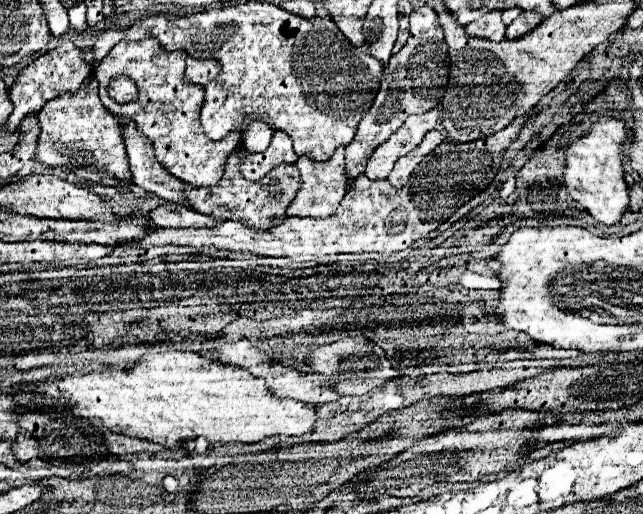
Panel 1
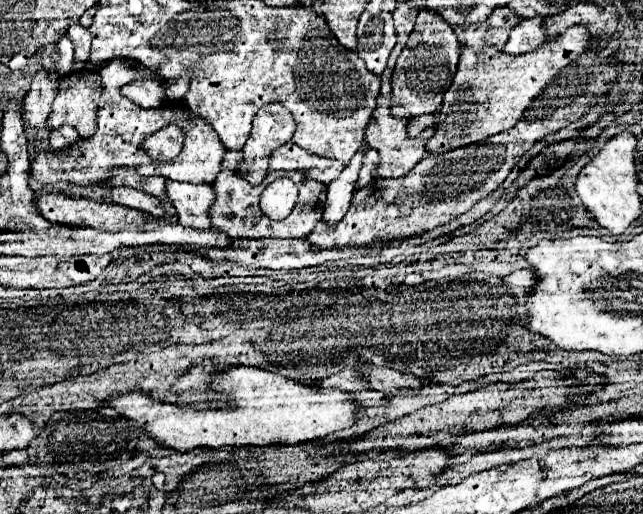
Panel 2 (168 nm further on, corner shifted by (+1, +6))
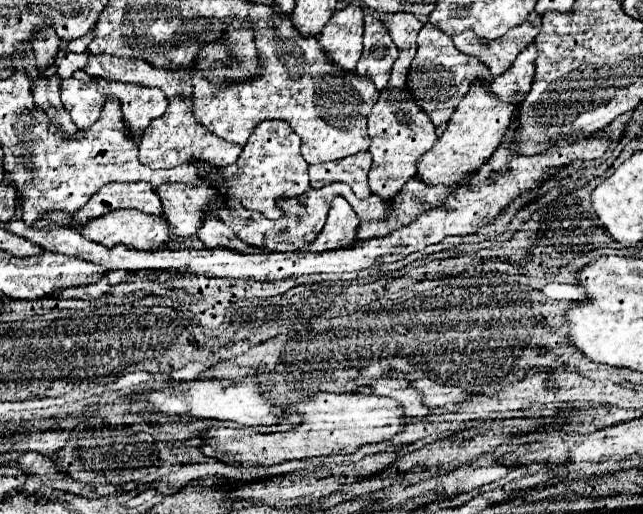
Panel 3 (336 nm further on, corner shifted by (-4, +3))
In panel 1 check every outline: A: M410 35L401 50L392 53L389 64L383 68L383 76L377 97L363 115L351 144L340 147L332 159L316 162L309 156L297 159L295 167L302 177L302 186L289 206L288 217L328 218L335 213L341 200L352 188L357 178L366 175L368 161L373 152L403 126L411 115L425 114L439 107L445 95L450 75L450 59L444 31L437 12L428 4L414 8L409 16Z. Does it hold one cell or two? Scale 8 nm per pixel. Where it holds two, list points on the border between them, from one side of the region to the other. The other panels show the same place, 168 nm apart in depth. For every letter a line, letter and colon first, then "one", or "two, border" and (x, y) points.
A: two, border (345, 147), (343, 157), (345, 186), (347, 189)

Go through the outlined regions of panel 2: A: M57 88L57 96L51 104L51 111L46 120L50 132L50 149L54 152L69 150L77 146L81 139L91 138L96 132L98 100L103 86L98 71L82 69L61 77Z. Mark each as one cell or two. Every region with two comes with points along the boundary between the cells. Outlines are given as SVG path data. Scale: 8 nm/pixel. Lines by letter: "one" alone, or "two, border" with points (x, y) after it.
A: two, border (50, 133), (57, 127), (69, 124), (79, 135), (80, 139)

